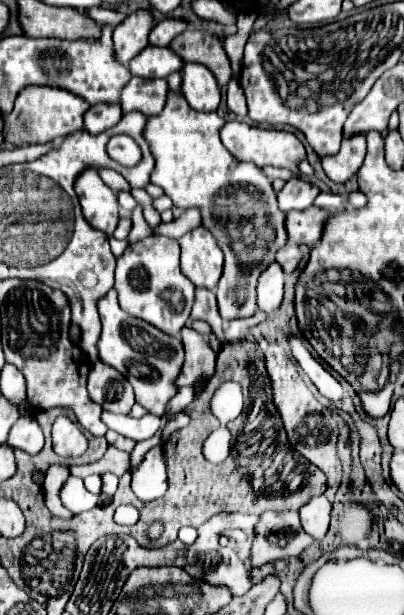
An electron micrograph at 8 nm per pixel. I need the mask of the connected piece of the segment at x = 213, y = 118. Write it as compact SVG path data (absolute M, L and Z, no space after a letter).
M170 92L164 112L150 116L143 134L156 159L150 182L164 188L168 196L176 196L176 208L200 208L202 224L218 238L224 252L224 272L216 296L220 316L234 320L258 310L258 278L288 242L288 232L270 178L256 164L238 162L224 148L218 136L222 126L224 120L216 112L196 112L182 96Z

